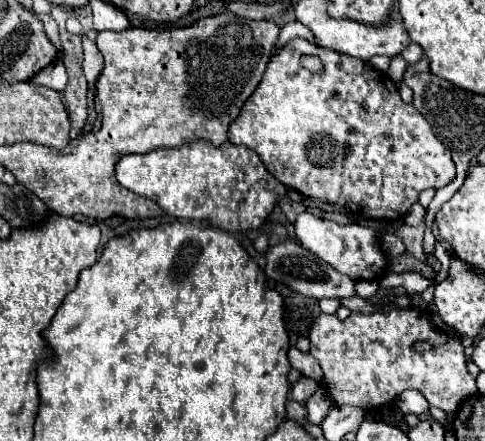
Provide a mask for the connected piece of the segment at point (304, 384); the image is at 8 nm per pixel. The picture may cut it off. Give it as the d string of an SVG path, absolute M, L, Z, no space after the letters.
M302 377L296 385L292 385L292 397L294 397L296 401L300 401L300 403L306 403L306 401L314 395L316 389L318 389L318 383L316 383L314 379Z

